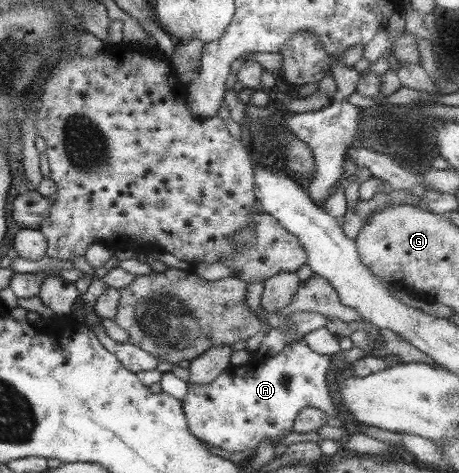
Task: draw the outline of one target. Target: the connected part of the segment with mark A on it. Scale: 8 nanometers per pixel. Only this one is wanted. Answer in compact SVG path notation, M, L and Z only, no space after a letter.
M301 338L287 344L265 362L251 361L240 366L230 366L210 384L189 384L183 406L190 432L199 441L207 441L227 451L249 451L257 448L261 441L269 441L276 446L280 439L290 435L294 421L303 408L319 408L326 415L337 417L339 410L333 404L327 386L327 371L332 364L332 356L313 351L304 338Z

